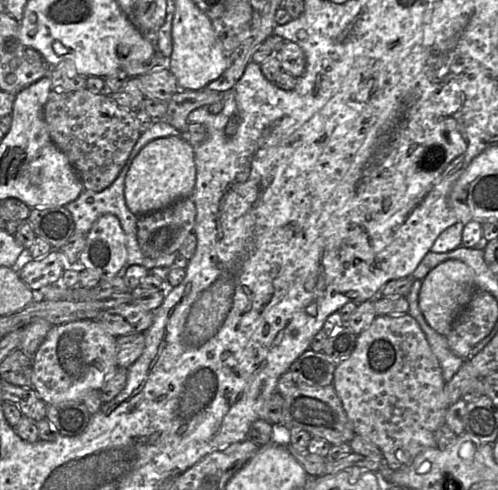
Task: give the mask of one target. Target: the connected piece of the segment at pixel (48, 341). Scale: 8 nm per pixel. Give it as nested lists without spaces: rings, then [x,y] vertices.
[[[94,320],[53,326],[33,357],[33,389],[46,405],[82,401],[88,390],[100,390],[117,367],[116,338]]]

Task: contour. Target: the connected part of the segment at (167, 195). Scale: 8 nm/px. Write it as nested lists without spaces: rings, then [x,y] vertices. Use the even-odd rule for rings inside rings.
[[[179,136],[157,138],[134,158],[125,179],[125,201],[133,214],[143,216],[191,197],[195,182],[194,148],[189,142]]]

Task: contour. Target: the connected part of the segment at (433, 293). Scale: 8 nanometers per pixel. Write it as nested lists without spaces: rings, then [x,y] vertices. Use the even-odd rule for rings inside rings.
[[[446,260],[432,269],[423,279],[419,307],[430,327],[446,337],[457,316],[469,304],[476,291],[472,270],[459,260]]]

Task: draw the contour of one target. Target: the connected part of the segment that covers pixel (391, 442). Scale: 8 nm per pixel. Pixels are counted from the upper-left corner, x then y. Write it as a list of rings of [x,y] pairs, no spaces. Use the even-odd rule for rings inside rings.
[[[408,313],[401,316],[378,316],[357,336],[352,354],[334,372],[333,385],[353,425],[355,435],[380,449],[385,467],[396,471],[410,465],[423,451],[436,447],[435,433],[446,423],[448,408],[445,382],[438,359],[431,350],[417,321]]]

